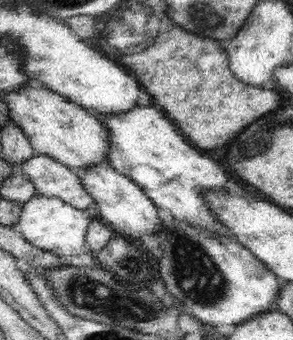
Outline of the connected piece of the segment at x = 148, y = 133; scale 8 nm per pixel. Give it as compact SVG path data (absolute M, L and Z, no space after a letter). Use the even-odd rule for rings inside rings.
M136 105L130 110L120 111L118 114L100 115L102 124L109 130L109 147L107 150L107 164L120 174L126 175L132 182L138 185L140 190L151 198L152 203L156 207L164 210L170 210L175 220L190 223L192 226L202 227L206 231L210 231L214 236L230 237L227 228L217 218L212 215L212 211L206 207L203 201L203 194L208 189L216 189L220 191L230 191L230 178L228 174L208 156L200 154L198 150L192 148L192 144L188 144L183 136L180 136L174 128L174 124L170 120L166 120L166 116L158 110L158 108L150 108L150 106Z

